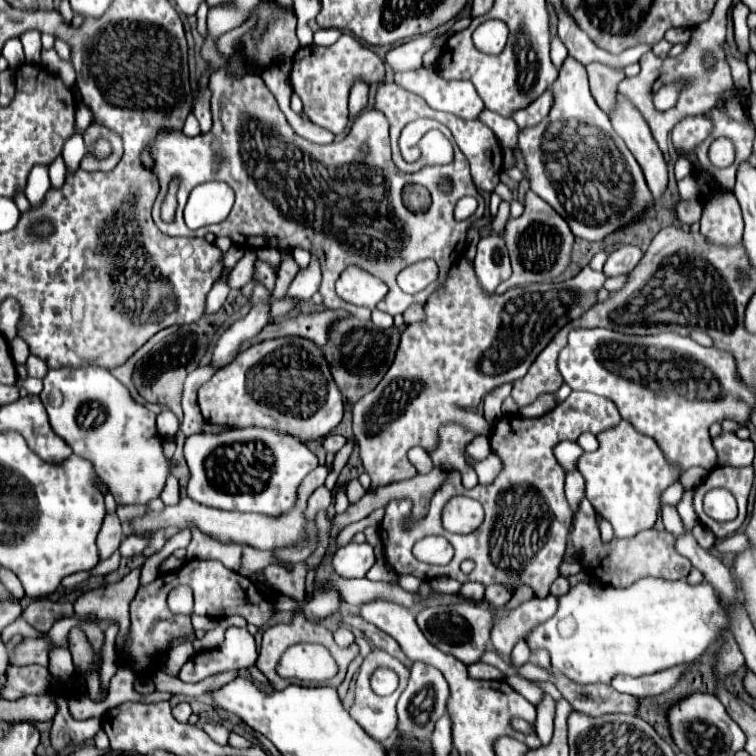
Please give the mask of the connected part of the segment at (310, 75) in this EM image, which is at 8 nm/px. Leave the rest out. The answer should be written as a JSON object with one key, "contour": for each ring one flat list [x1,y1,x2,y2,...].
{"contour":[[343,34,335,44,331,46,307,46,301,48,293,56,293,66,291,66,291,86,293,92,301,98,303,102,303,112,305,116,333,132,341,134,349,122,349,110,347,110,347,100,351,86,355,84,357,78,363,78,363,74,373,74,373,78,385,78,385,62,367,46,363,46,355,36]]}

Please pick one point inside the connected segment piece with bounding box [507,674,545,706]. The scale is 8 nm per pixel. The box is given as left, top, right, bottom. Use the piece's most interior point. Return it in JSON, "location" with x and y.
{"location":[530,690]}

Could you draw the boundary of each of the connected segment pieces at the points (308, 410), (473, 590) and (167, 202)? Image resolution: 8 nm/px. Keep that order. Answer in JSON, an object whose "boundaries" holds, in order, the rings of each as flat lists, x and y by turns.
{"boundaries":[[[277,338,247,348,205,382,197,396,207,424,275,428,301,442,327,436,343,418,343,400,333,384,329,364,325,364,321,348,303,338]],[[465,582,459,594,465,598,471,598,471,600,481,600,485,594,485,586,481,582]],[[173,182,173,184,169,186,167,196,165,196,163,204,161,204,161,218,167,220,167,222,173,222,173,214,175,214,175,206,177,206,175,194,177,194,177,188,179,188,177,184,179,184,179,182]]]}

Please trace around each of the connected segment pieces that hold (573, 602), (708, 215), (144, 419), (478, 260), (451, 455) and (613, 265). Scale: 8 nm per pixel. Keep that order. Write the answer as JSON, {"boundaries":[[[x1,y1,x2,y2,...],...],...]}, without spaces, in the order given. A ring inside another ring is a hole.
{"boundaries":[[[643,578,629,588,595,588,591,584,577,584,567,594,559,596,557,612,543,624,537,624,523,640,531,652,547,650,551,668,565,674,569,680,577,684,609,684,617,674,645,676,693,662,717,642,723,628,727,628,727,616,717,592,707,582,691,586,683,580,669,582,661,578]],[[717,192,701,216,701,234,711,244,737,246,743,240,741,208,733,192]],[[95,366,49,370,39,396,53,432,71,446,73,454,93,464,95,474,109,484,109,492,119,506,147,506,149,500,159,498,177,462,163,454,155,414,137,404,109,370]],[[487,236,479,240,475,256,475,272,479,284,489,294,493,294,493,290,511,276,511,264,503,236]],[[445,424,439,428,439,448,431,454,433,464,441,470,457,468,461,470,465,466,463,450,469,444,469,440,475,434,465,430,461,424]],[[621,246,619,250,615,250,615,252,607,258,603,272,605,272,609,278,627,274,629,268,633,268,633,264,637,264,637,260,641,260,641,256,643,256,641,248,637,248,637,246]]]}

